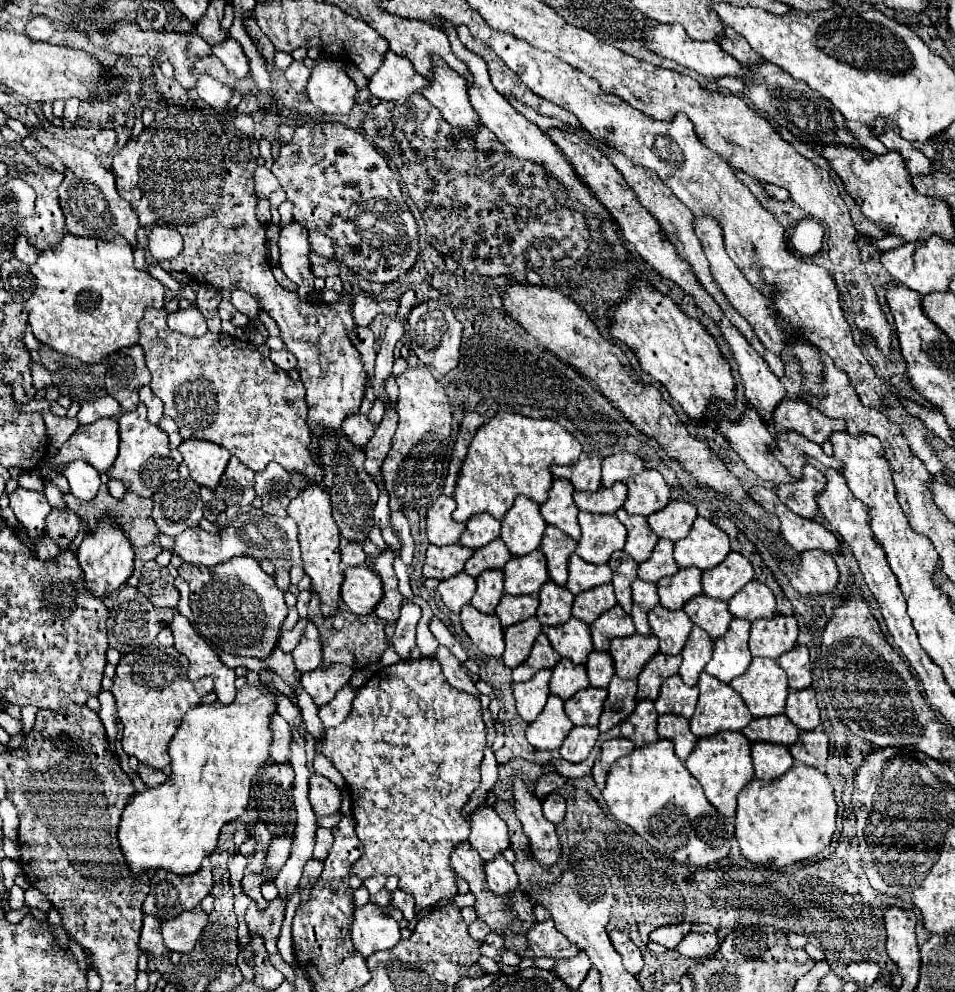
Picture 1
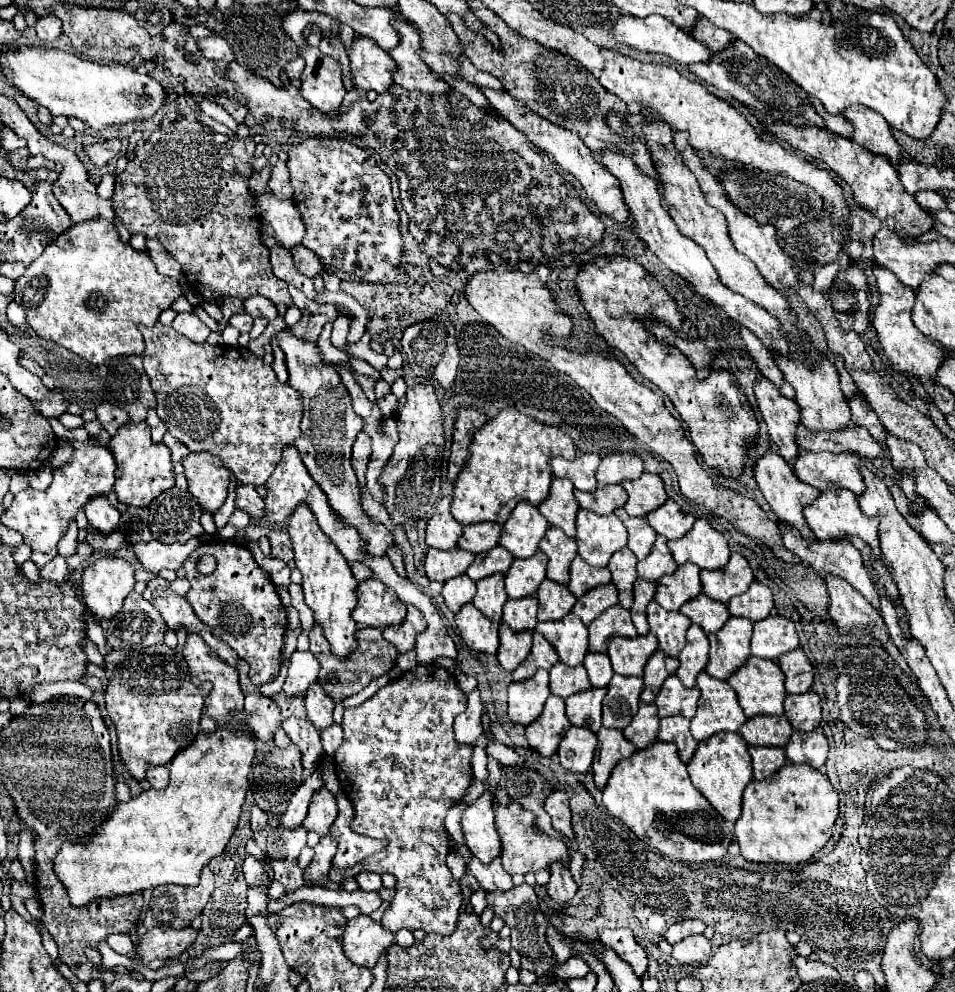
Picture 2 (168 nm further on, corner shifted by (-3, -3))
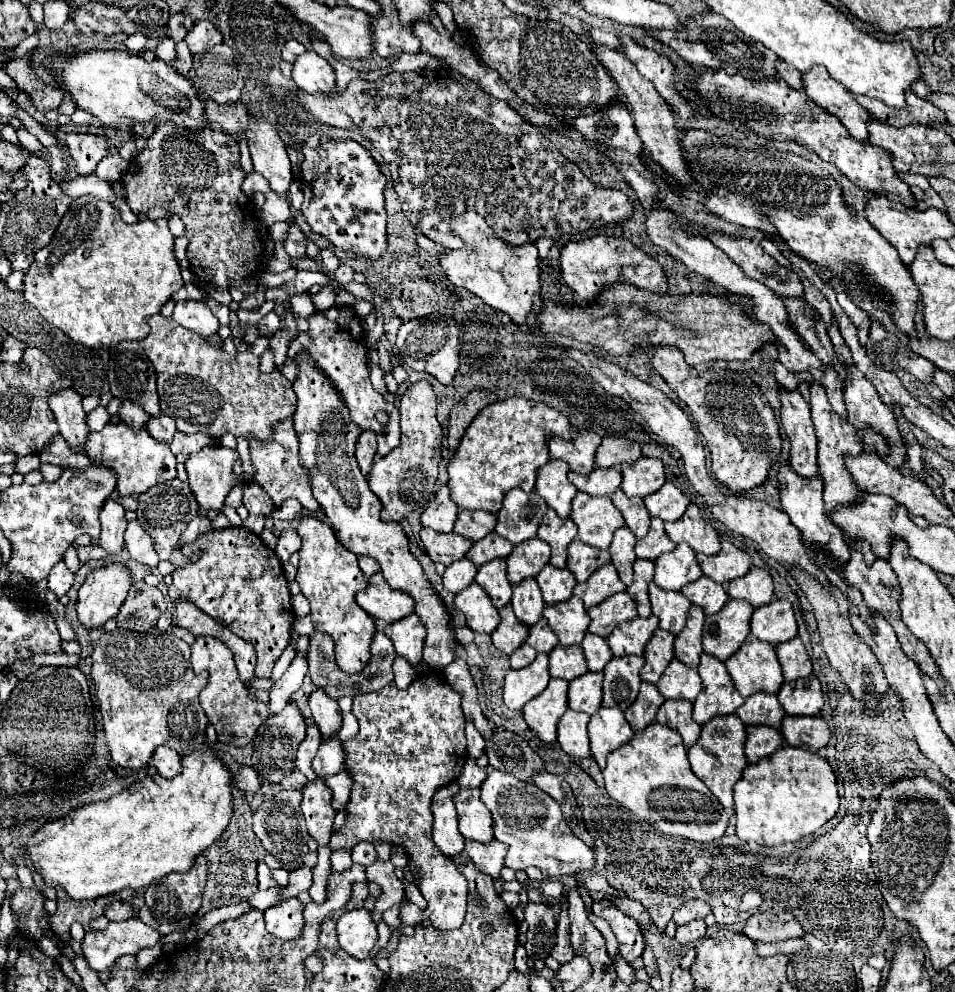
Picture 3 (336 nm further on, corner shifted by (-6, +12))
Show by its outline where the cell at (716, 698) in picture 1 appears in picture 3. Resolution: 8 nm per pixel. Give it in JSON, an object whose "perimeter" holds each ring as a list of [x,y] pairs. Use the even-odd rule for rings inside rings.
{"perimeter":[[[702,654],[698,672],[704,684],[700,696],[694,702],[694,720],[698,724],[706,724],[714,716],[734,714],[744,704],[744,698],[734,688],[724,662]]]}

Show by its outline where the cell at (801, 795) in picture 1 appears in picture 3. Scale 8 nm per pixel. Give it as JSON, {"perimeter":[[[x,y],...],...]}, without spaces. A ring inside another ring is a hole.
{"perimeter":[[[784,746],[758,764],[744,768],[742,780],[734,787],[736,836],[744,842],[758,842],[760,846],[780,846],[798,842],[814,834],[838,812],[836,776],[826,758]]]}

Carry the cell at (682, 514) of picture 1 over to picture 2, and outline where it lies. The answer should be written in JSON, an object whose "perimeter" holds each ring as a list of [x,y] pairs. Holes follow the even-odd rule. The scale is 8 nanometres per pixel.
{"perimeter":[[[667,499],[655,511],[651,511],[645,519],[665,539],[679,539],[679,537],[683,537],[695,523],[695,517],[689,515],[689,513],[683,513],[679,509],[679,505],[675,501],[671,501],[671,499]]]}

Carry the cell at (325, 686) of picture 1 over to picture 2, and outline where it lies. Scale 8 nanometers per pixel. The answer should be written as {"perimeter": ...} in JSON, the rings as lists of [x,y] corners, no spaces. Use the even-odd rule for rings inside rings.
{"perimeter":[[[313,683],[305,693],[305,707],[307,707],[307,719],[319,729],[327,729],[333,725],[333,703],[323,695],[323,687],[319,683]]]}

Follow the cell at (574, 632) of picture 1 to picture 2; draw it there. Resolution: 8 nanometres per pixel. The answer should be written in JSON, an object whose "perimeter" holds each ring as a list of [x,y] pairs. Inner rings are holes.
{"perimeter":[[[569,613],[559,621],[537,623],[535,631],[539,631],[555,647],[565,665],[577,667],[583,663],[587,655],[587,627],[579,617]]]}

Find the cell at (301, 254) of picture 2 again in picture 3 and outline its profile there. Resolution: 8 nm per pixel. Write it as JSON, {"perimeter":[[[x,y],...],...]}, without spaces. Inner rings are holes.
{"perimeter":[[[292,224],[290,230],[288,230],[288,236],[284,240],[284,250],[292,258],[306,256],[306,234],[296,224]]]}

